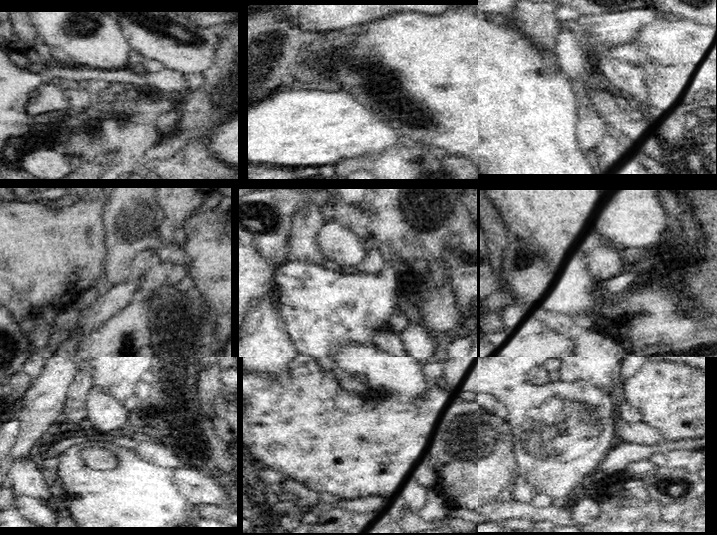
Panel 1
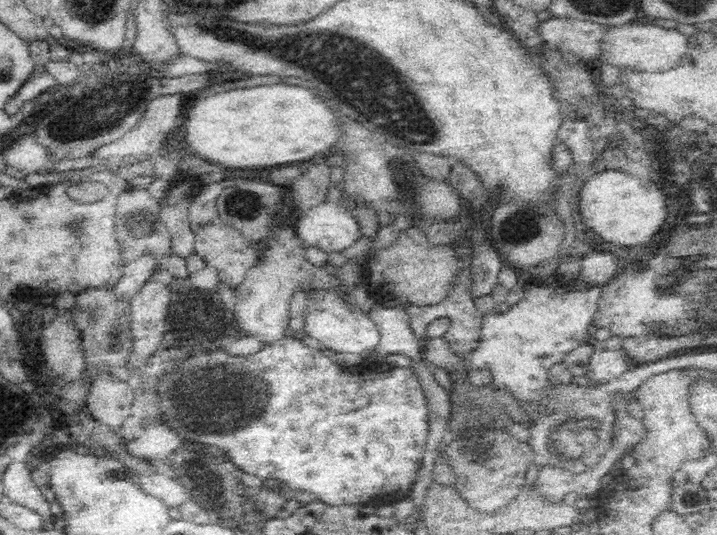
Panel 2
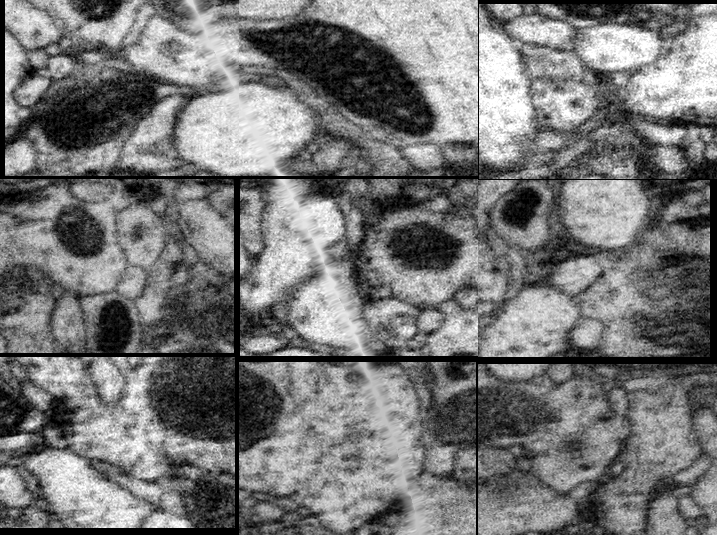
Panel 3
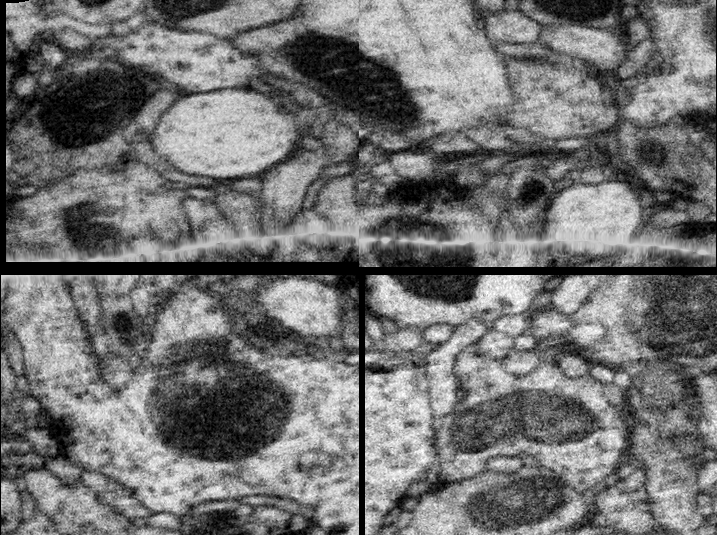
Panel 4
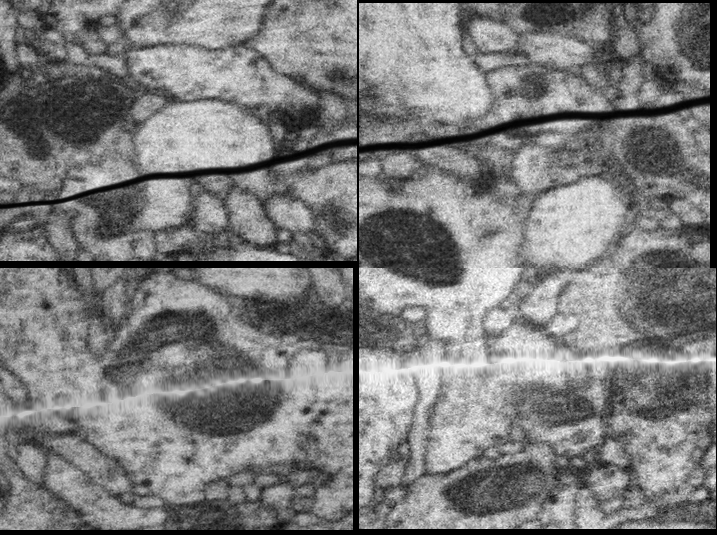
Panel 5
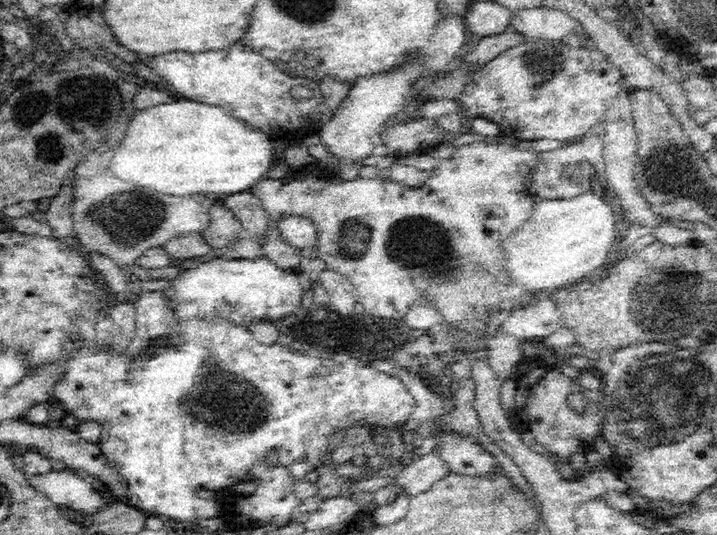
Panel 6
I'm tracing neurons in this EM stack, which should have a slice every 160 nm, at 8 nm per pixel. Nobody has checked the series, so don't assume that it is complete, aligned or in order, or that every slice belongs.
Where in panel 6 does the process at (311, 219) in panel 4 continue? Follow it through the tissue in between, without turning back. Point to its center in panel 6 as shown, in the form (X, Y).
(302, 234)

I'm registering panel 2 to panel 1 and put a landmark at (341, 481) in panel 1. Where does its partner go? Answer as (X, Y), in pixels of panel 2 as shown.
(326, 474)

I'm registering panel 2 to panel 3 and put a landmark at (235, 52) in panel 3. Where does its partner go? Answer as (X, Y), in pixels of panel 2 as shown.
(234, 59)

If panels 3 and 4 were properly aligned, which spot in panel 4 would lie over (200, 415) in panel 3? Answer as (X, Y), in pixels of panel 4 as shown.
(205, 430)

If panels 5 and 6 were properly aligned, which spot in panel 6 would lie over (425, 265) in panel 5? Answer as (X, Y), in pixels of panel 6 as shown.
(437, 265)

